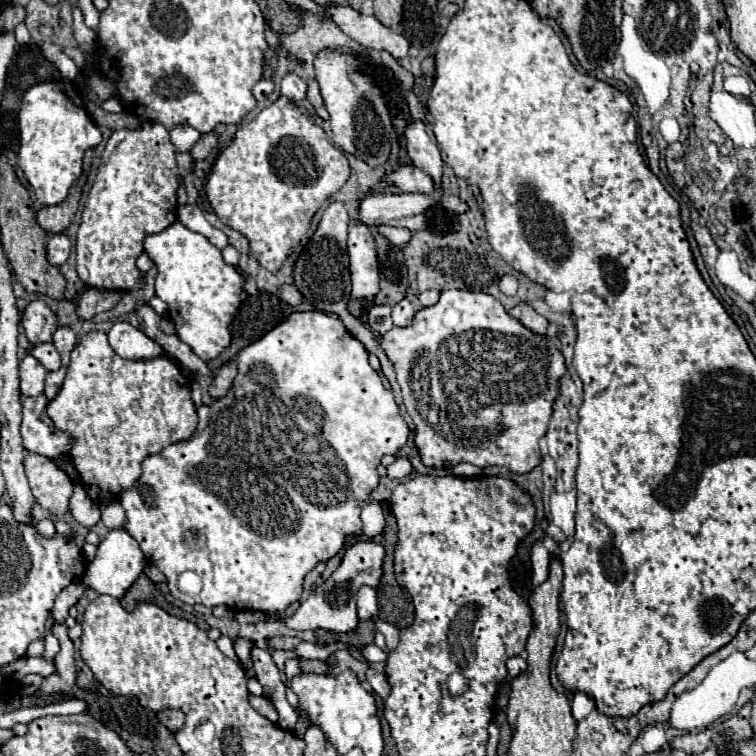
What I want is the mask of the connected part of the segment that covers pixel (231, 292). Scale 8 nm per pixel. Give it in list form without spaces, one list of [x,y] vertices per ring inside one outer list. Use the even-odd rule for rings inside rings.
[[[174,222],[160,234],[148,236],[144,240],[144,250],[158,268],[156,296],[168,304],[174,334],[202,360],[216,358],[230,346],[230,322],[240,302],[246,298],[244,276],[238,268],[222,260],[222,252],[214,244],[202,234],[186,230],[180,222]]]

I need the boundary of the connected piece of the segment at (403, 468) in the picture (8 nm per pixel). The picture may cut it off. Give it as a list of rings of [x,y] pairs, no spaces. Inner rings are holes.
[[[396,458],[396,462],[390,464],[386,470],[388,470],[388,478],[402,480],[412,472],[412,464],[410,464],[408,458]]]

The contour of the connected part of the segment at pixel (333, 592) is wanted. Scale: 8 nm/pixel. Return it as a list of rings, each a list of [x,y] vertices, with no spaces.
[[[358,538],[354,544],[350,544],[344,552],[342,564],[338,570],[322,584],[318,586],[302,604],[300,608],[286,618],[286,626],[294,630],[330,630],[330,632],[350,632],[358,624],[356,616],[356,600],[354,594],[364,584],[378,584],[382,578],[382,562],[384,562],[384,546],[370,540],[370,538]]]

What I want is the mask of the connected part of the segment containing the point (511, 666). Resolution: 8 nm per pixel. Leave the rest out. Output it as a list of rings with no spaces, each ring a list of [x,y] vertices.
[[[512,656],[512,658],[508,658],[506,666],[508,666],[508,674],[514,678],[526,670],[526,660],[524,660],[524,656]]]

